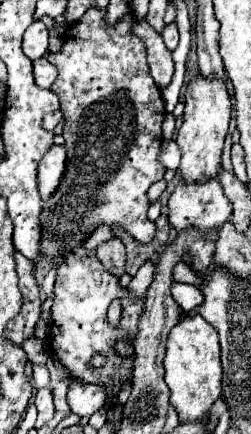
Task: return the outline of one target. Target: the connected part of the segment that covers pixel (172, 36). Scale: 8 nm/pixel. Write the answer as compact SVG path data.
M176 23L164 25L162 37L164 37L164 43L168 45L168 49L170 49L170 51L174 51L174 49L176 49L176 45L178 45L178 27L176 27Z

